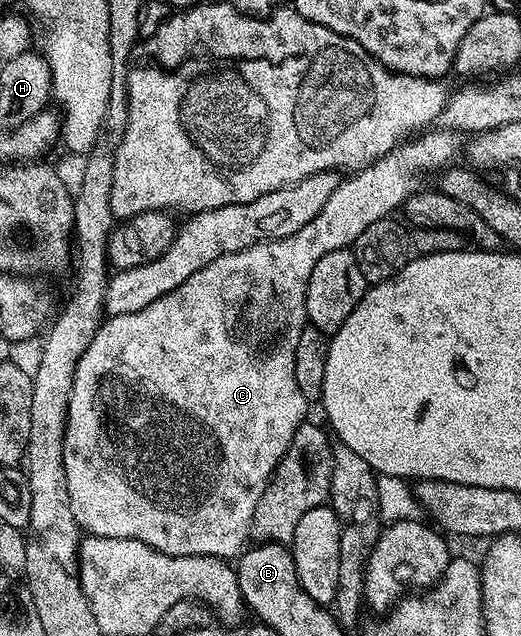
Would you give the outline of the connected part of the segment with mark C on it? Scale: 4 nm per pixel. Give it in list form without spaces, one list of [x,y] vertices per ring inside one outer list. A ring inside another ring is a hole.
[[[442,127],[432,128],[414,139],[404,140],[384,157],[378,157],[372,165],[366,165],[354,175],[348,176],[351,177],[348,181],[340,180],[333,195],[329,195],[329,200],[325,202],[325,207],[321,207],[321,211],[317,211],[317,215],[313,215],[313,219],[305,223],[301,231],[282,237],[279,241],[262,241],[237,253],[221,255],[213,263],[201,267],[201,271],[185,279],[181,287],[149,303],[149,307],[133,311],[133,315],[117,315],[103,321],[93,343],[89,343],[89,347],[77,363],[75,386],[67,404],[67,423],[63,427],[65,483],[73,515],[84,534],[140,541],[150,549],[156,549],[158,553],[170,557],[235,559],[242,554],[251,537],[253,511],[257,507],[257,499],[261,499],[267,481],[273,475],[279,460],[285,455],[297,427],[304,424],[306,417],[303,416],[309,409],[305,395],[301,395],[301,390],[297,387],[297,375],[293,375],[293,351],[297,347],[297,339],[301,339],[301,331],[308,324],[307,288],[309,275],[313,275],[313,267],[317,267],[317,259],[321,259],[321,255],[329,255],[329,251],[354,246],[355,240],[361,235],[361,231],[365,231],[365,227],[369,227],[369,223],[377,223],[383,217],[391,217],[394,209],[395,212],[402,210],[403,205],[420,188],[419,169],[423,173],[435,175],[454,166],[457,161],[455,156],[459,153],[459,141],[460,134]]]

